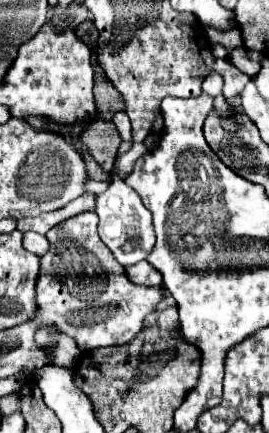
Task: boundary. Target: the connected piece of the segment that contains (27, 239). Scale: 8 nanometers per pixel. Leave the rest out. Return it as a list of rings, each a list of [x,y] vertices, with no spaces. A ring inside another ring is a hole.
[[[28,232],[24,234],[24,248],[36,256],[44,256],[48,250],[50,250],[50,242],[46,236],[40,236],[40,234],[34,234],[34,232]]]

